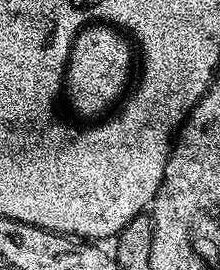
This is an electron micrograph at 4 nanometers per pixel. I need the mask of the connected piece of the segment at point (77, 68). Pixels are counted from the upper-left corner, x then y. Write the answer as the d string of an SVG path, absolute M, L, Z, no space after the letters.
M102 23L88 25L75 36L71 53L67 56L65 101L67 97L68 103L81 116L87 117L83 119L95 119L106 114L124 96L128 88L127 72L131 69L131 57L133 61L132 42L120 30Z

